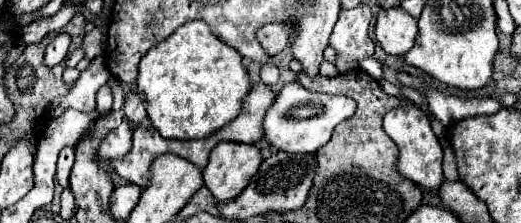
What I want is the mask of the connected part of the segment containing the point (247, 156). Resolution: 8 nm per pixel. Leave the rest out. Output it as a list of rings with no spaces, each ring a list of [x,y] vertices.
[[[225,141],[219,143],[203,169],[205,187],[219,201],[237,197],[263,163],[263,155],[255,145]]]

